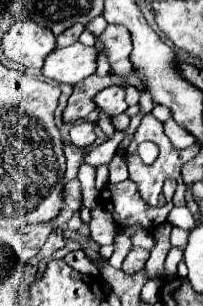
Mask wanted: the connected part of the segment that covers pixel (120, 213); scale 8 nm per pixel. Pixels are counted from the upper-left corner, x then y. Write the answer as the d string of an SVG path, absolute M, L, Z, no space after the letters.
M131 179L117 185L107 185L99 195L99 203L111 211L117 225L129 227L133 223L141 223L149 231L165 223L173 207L171 197L167 199L165 207L151 207L147 201L143 201L139 189L135 183L131 183Z

